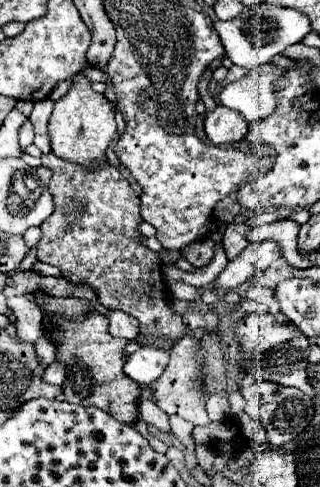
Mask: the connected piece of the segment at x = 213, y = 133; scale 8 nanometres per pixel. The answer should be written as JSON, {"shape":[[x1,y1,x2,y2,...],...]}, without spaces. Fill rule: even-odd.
{"shape":[[221,104,205,118,205,134,215,146,239,142,247,130,247,120,239,112,233,112]]}

